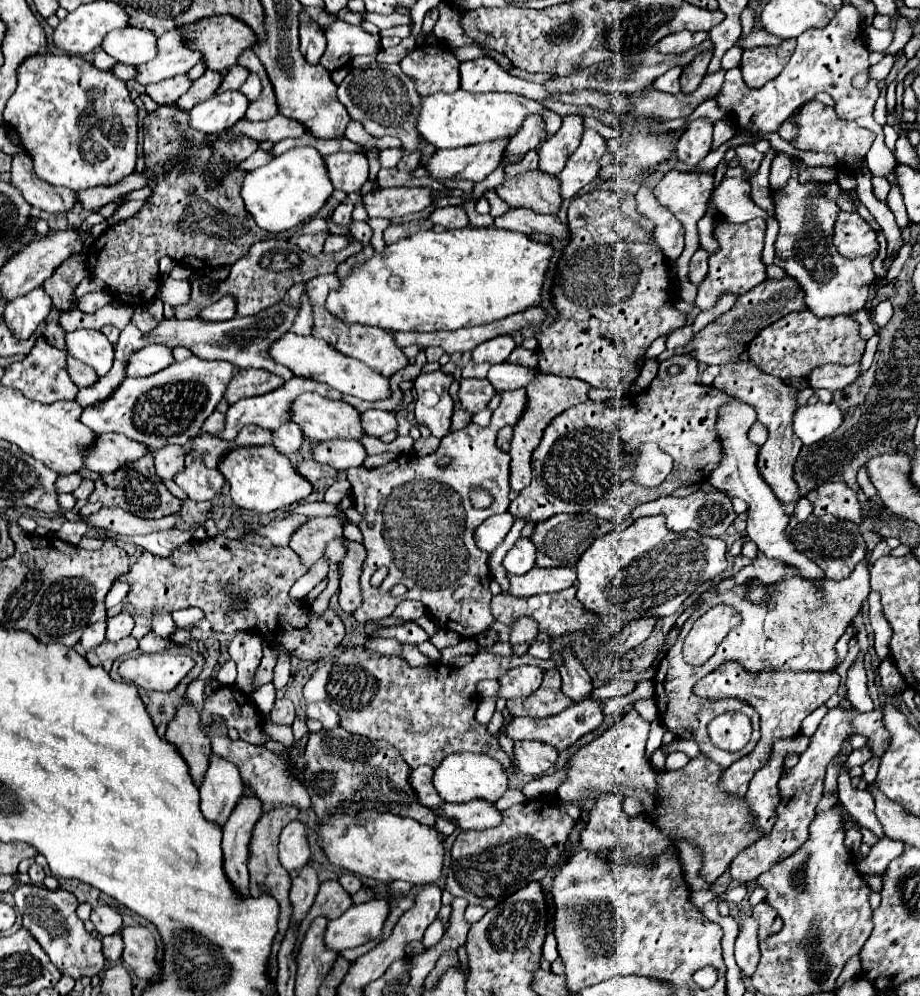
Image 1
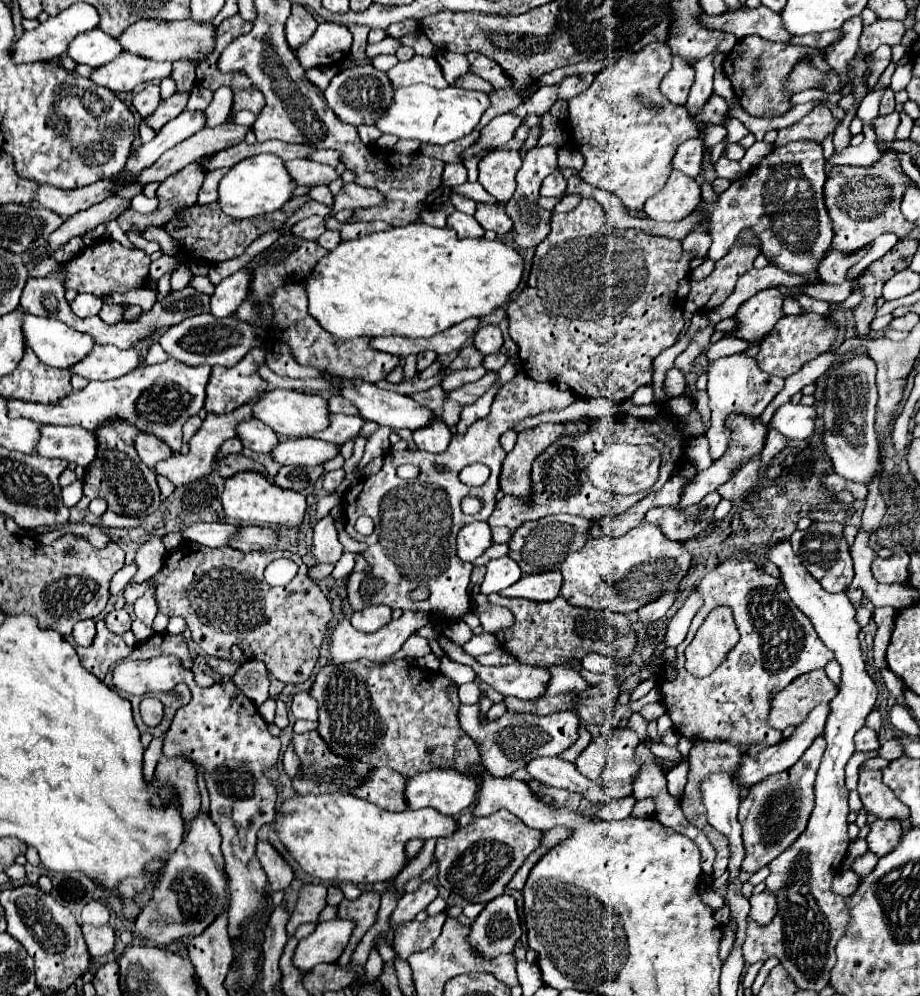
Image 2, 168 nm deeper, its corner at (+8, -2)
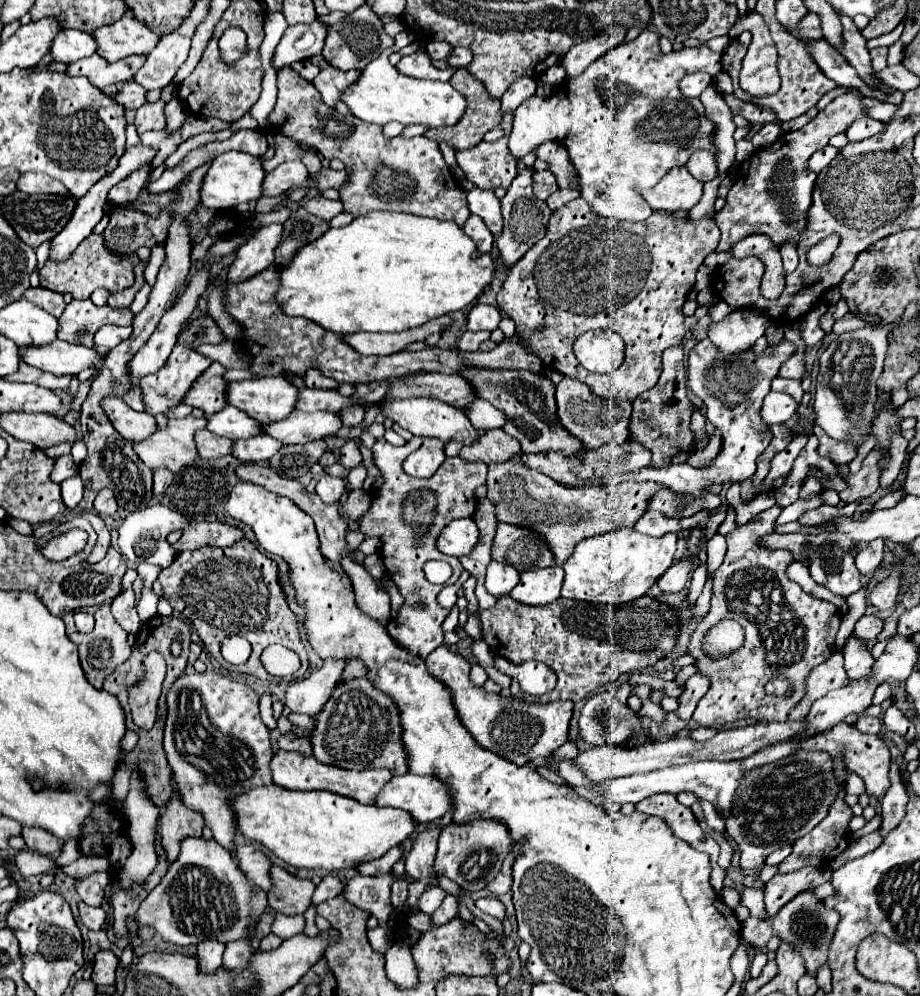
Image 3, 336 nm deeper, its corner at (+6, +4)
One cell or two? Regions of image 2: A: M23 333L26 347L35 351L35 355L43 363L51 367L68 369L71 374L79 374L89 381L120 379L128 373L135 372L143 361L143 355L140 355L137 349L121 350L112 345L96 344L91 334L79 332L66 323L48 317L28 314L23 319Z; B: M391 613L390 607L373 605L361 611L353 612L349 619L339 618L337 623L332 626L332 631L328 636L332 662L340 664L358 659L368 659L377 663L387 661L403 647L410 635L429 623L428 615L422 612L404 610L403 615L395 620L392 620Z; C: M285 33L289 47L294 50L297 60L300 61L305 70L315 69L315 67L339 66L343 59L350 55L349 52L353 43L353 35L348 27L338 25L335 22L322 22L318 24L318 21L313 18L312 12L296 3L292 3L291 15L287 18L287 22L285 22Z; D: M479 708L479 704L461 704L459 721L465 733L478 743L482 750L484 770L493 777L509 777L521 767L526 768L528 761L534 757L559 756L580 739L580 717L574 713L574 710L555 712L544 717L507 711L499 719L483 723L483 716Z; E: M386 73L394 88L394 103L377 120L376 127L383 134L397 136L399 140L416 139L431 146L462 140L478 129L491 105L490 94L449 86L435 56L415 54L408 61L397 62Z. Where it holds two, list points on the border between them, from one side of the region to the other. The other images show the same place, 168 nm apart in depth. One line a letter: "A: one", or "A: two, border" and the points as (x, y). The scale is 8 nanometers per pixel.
A: two, border (96, 344), (89, 354), (77, 362), (70, 370)
B: two, border (349, 619), (355, 628), (368, 633), (374, 632), (392, 620)
C: two, border (318, 24), (310, 38), (294, 50)
D: one
E: two, border (448, 86), (437, 88), (429, 84), (418, 83), (394, 88)

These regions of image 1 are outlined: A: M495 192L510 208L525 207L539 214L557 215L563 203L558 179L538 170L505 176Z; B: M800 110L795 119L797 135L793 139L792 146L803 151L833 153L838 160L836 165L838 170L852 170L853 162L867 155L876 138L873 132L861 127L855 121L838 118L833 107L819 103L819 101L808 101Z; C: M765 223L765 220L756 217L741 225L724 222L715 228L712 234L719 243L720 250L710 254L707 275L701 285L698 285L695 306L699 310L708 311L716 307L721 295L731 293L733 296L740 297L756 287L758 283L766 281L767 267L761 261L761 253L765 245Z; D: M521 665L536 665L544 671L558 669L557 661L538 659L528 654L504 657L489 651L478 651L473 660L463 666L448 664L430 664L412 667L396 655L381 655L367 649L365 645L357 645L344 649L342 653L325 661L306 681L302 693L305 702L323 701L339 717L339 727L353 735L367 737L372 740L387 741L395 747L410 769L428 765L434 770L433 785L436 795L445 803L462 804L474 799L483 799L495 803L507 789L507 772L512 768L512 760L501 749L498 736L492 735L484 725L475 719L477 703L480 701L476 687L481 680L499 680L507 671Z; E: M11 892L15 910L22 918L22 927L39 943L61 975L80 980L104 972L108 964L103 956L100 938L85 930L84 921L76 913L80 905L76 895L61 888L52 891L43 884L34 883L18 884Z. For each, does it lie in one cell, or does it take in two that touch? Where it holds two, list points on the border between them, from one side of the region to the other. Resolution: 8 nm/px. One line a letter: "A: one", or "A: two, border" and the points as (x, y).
A: one
B: one
C: one
D: two, border (433, 769), (449, 754), (460, 751), (488, 754), (506, 769)
E: one

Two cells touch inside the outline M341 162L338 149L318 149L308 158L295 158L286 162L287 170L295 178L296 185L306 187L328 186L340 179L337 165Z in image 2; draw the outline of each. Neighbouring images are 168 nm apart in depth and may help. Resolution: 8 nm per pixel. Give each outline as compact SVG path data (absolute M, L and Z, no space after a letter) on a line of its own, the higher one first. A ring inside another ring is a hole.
M318 149L311 154L308 159L312 161L318 161L318 163L323 163L326 165L332 165L332 167L337 167L339 162L341 162L341 153L338 149Z
M295 158L286 162L287 170L295 178L296 185L306 187L328 186L332 181L340 179L336 167L318 163L308 158Z

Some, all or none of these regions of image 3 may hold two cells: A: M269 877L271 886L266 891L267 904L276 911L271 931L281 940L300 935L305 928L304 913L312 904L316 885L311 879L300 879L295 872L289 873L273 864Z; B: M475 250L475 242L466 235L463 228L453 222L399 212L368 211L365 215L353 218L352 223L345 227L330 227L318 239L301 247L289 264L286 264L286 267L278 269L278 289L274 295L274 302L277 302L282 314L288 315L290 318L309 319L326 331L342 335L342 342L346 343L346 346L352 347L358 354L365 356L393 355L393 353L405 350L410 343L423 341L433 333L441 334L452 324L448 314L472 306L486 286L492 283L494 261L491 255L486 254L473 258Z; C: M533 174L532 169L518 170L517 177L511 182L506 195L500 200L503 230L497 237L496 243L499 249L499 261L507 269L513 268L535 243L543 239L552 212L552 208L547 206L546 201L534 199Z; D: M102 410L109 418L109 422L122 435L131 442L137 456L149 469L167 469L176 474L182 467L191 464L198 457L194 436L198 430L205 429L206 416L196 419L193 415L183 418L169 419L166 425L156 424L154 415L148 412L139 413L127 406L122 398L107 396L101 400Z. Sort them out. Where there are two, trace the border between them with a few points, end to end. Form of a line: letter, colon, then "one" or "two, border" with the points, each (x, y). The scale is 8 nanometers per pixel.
A: two, border (276, 912), (287, 915), (303, 915)
B: two, border (447, 315), (442, 314), (430, 318), (423, 324), (405, 330), (360, 330), (342, 336)
C: one
D: two, border (157, 424), (153, 431), (144, 438), (130, 440)

